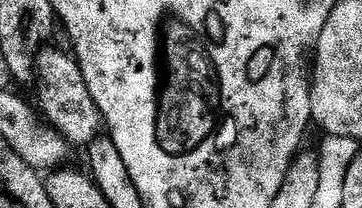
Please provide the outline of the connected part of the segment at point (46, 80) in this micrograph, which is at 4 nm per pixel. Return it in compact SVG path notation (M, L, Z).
M47 48L36 55L36 73L38 79L43 80L39 108L44 119L66 142L85 146L94 141L102 131L101 111L91 98L91 90L83 78L83 70L76 59L68 51L65 52L60 52L57 48Z

